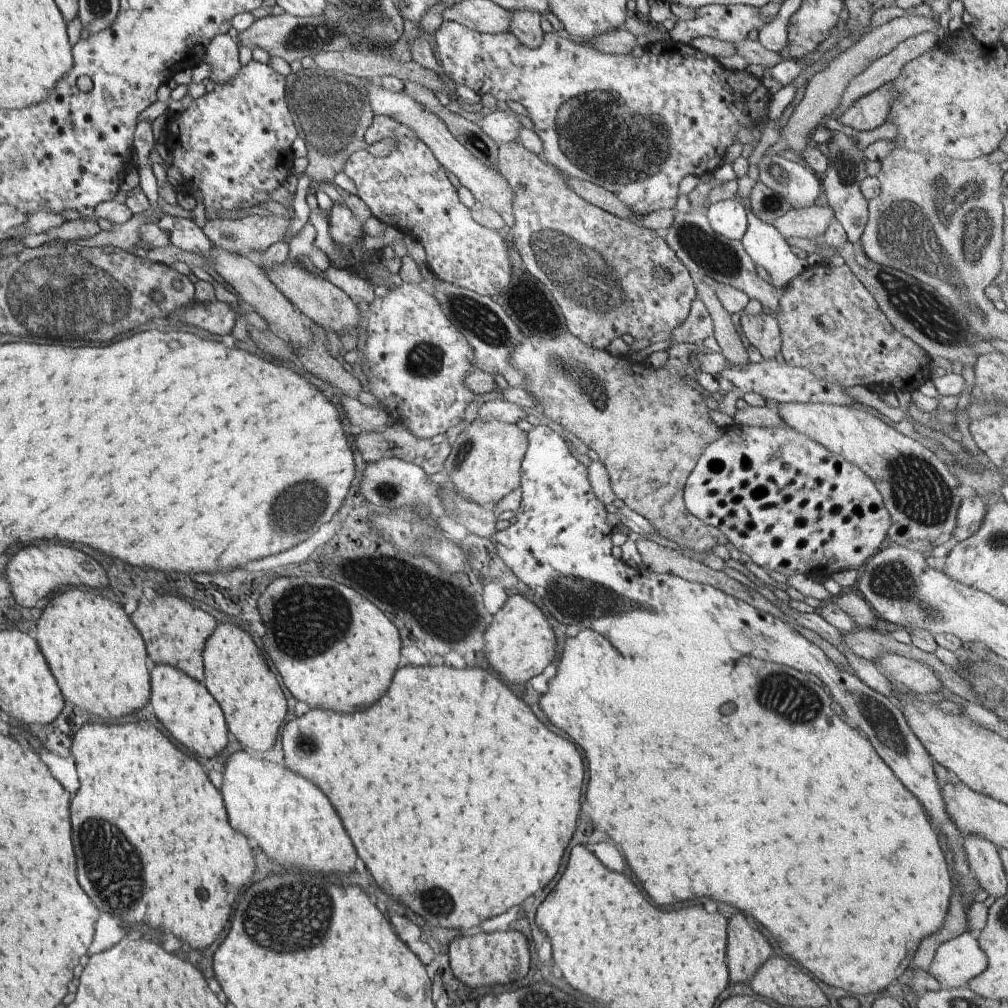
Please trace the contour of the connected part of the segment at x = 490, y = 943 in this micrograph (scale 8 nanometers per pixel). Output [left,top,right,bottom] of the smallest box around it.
[448,931,530,988]

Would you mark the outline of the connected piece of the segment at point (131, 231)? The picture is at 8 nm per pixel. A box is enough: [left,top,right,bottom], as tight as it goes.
[74,214,147,253]

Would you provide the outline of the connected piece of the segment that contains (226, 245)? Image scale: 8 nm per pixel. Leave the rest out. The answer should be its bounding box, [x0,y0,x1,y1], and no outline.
[203,215,289,257]

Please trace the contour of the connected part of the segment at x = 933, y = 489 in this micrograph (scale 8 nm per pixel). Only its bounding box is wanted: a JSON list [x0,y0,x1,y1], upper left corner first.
[776,403,961,553]

